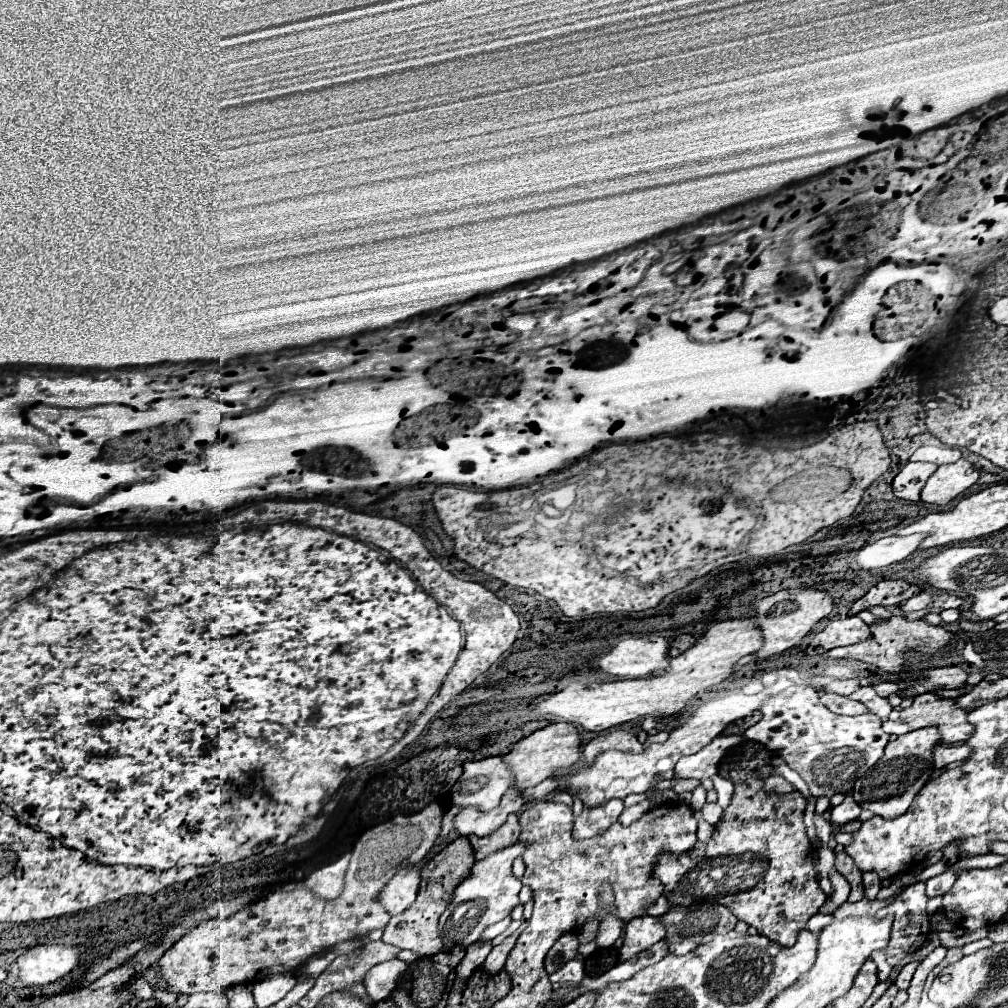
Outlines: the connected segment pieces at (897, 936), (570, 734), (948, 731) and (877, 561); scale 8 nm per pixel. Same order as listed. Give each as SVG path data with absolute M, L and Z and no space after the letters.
M916 882L912 886L908 886L902 894L898 894L898 898L886 906L886 914L892 912L896 918L894 918L894 924L892 924L892 936L890 936L890 944L884 948L884 950L876 950L870 958L876 962L878 966L878 980L886 982L888 980L888 974L890 970L908 954L916 952L918 948L924 946L926 938L928 938L928 932L930 932L930 918L926 914L926 886L924 882Z
M566 722L548 724L546 728L540 728L540 730L532 732L530 736L518 740L516 744L512 744L510 752L502 754L500 758L514 776L512 788L526 790L526 788L534 788L542 780L550 778L554 774L554 770L568 770L570 766L574 766L580 760L580 744L582 744L582 736L576 726L570 726Z
M920 694L914 698L910 708L904 708L896 721L887 720L883 730L897 736L926 728L938 726L940 744L964 742L972 734L972 726L966 722L966 712L954 704L954 700L944 700L934 694Z
M888 536L882 540L876 540L872 544L866 544L856 552L856 564L862 570L874 570L874 568L884 568L890 564L896 564L910 556L916 548L922 536Z

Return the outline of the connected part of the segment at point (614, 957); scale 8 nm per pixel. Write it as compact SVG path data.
M600 948L592 956L586 958L586 974L600 976L616 964L618 964L618 950L616 948Z

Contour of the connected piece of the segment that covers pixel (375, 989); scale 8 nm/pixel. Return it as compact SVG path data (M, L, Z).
M396 958L372 966L366 974L366 980L364 980L364 986L370 994L370 998L374 1002L380 1002L380 1000L388 998L390 992L400 982L406 968L408 968L408 964L402 962L402 960L396 960Z

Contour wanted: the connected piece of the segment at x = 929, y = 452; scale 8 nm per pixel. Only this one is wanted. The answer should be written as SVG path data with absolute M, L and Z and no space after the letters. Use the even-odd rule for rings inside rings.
M922 446L918 448L910 460L914 462L932 462L932 464L952 464L962 458L958 448L940 448L940 446Z

